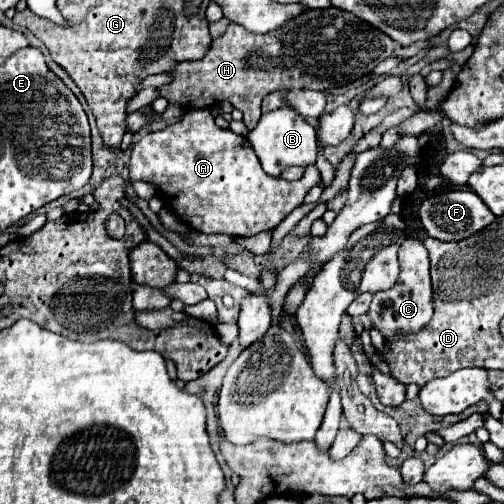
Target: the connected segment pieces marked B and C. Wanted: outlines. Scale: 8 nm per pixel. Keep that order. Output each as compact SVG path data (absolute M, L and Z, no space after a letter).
M283 106L261 116L259 124L249 132L249 142L267 174L279 176L285 166L313 164L317 156L317 130L293 108Z
M409 238L399 246L399 266L401 266L401 272L399 272L395 286L385 292L377 292L367 312L371 326L377 328L387 342L393 340L395 334L401 334L401 336L417 334L429 324L435 312L433 286L431 286L431 276L429 276L429 254L419 240Z

